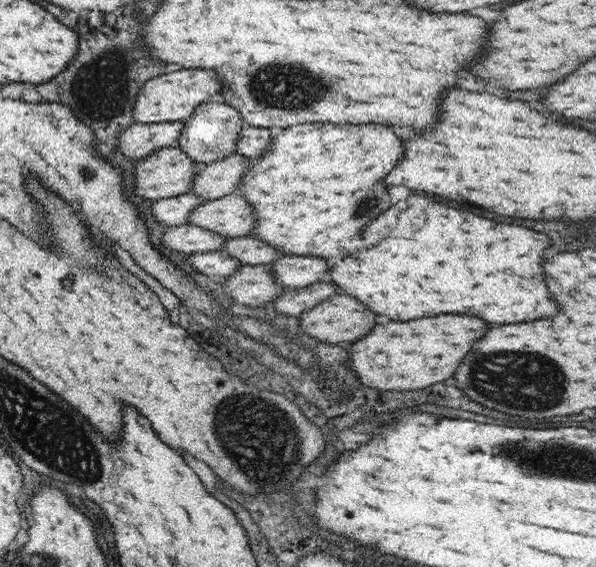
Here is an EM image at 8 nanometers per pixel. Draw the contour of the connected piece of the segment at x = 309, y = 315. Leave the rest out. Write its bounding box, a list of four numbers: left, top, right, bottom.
[298,294,377,344]

